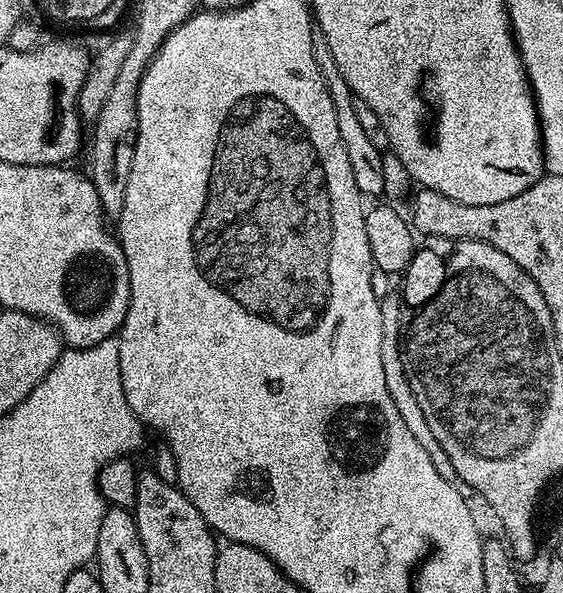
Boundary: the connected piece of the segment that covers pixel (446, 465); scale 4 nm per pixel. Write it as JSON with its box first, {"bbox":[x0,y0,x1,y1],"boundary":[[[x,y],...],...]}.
{"bbox":[380,291,470,497],"boundary":[[[399,291],[383,293],[380,296],[380,309],[382,310],[382,370],[386,374],[386,390],[390,390],[390,398],[394,398],[394,406],[398,406],[398,414],[402,414],[402,422],[406,422],[410,434],[414,434],[414,439],[422,445],[422,450],[426,450],[426,454],[430,454],[430,462],[434,462],[434,470],[438,470],[438,474],[442,474],[442,478],[446,478],[446,482],[450,482],[450,486],[454,486],[454,490],[458,490],[458,494],[467,497],[470,492],[468,484],[462,482],[462,478],[458,478],[458,470],[454,470],[454,465],[450,462],[446,450],[442,450],[442,446],[438,446],[438,438],[434,438],[430,426],[426,426],[426,418],[422,415],[421,408],[418,407],[418,398],[414,398],[414,390],[410,390],[410,378],[406,378],[406,370],[402,366],[402,354],[400,353],[401,307],[402,296]]]}

